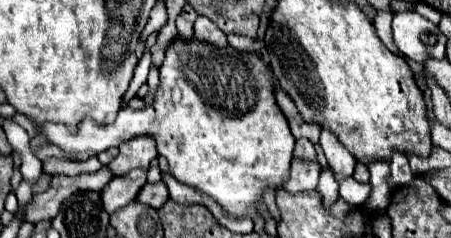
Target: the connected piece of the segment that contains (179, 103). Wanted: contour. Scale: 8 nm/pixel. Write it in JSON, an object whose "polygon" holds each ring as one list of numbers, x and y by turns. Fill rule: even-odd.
{"polygon":[[176,40,166,50,166,60,160,66,160,86,150,108,122,108,116,122,108,126,102,126,92,118,84,118,74,132,64,124,46,122,40,126,40,134,56,144,70,160,76,160,78,154,84,152,92,152,96,156,112,146,120,146,128,138,150,134,156,138,158,154,168,160,170,174,178,182,214,198,230,216,250,218,248,208,254,208,258,212,258,202,262,200,264,190,268,186,272,186,274,190,282,188,282,184,290,176,290,162,296,142,284,114,276,106,272,90,272,72,254,52,238,52,232,46,216,48,200,44,196,40,192,40,190,44]]}

